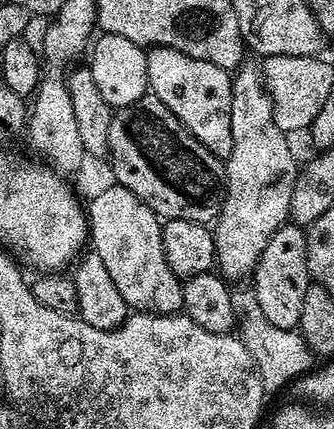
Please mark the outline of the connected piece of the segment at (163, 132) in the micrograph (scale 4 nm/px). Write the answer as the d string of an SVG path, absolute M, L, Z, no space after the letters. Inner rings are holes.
M149 92L142 95L138 100L134 100L134 104L121 106L113 113L112 119L110 120L110 140L108 141L107 157L110 159L111 177L115 179L119 185L125 186L130 192L134 192L134 196L138 196L142 199L155 214L160 215L161 219L177 218L178 220L194 220L195 222L208 224L220 217L220 211L224 208L224 197L228 191L228 171L225 163L218 156L214 156L214 152L207 150L207 148L185 128L182 124L182 120L178 120L178 116L174 116L174 112L170 112L170 108L166 108L166 104L162 104L162 100L158 100L152 93Z

